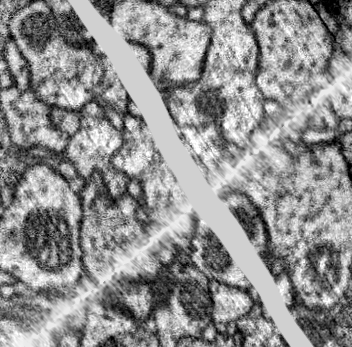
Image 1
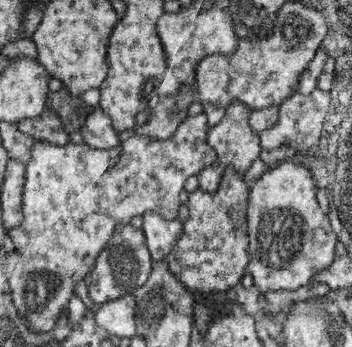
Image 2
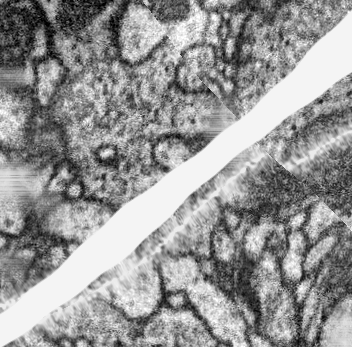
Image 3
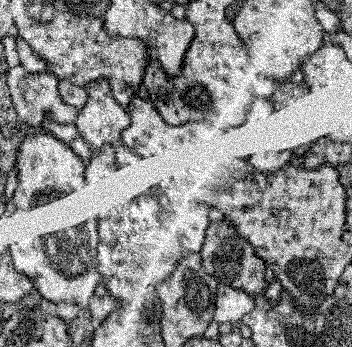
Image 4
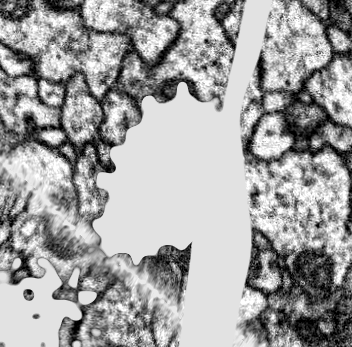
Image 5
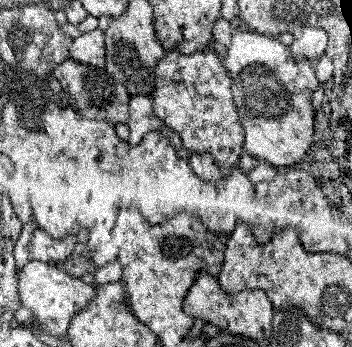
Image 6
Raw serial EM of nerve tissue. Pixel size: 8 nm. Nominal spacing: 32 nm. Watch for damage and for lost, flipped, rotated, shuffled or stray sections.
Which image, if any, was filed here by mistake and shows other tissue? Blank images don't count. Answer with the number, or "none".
3

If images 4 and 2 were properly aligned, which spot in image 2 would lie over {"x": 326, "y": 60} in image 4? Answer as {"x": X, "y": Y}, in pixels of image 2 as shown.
{"x": 29, "y": 68}

